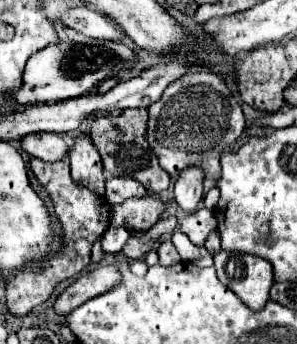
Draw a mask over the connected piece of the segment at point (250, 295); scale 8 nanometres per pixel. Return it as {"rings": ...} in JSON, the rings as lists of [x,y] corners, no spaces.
{"rings":[[[217,251],[213,255],[219,281],[223,281],[251,309],[263,309],[273,285],[273,267],[269,261],[249,253]]]}

